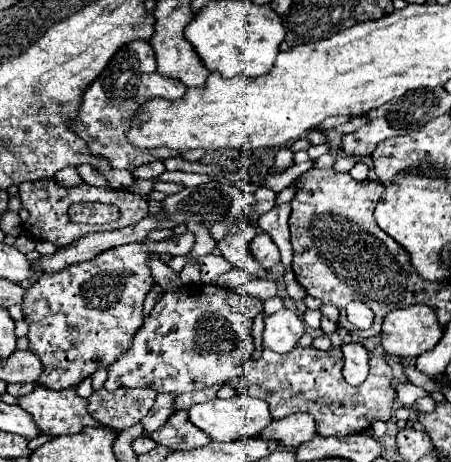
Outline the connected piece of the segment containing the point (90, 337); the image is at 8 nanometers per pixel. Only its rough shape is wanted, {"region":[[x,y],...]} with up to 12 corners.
{"region":[[144,240],[42,274],[24,292],[28,350],[50,390],[130,346],[154,286]]}

